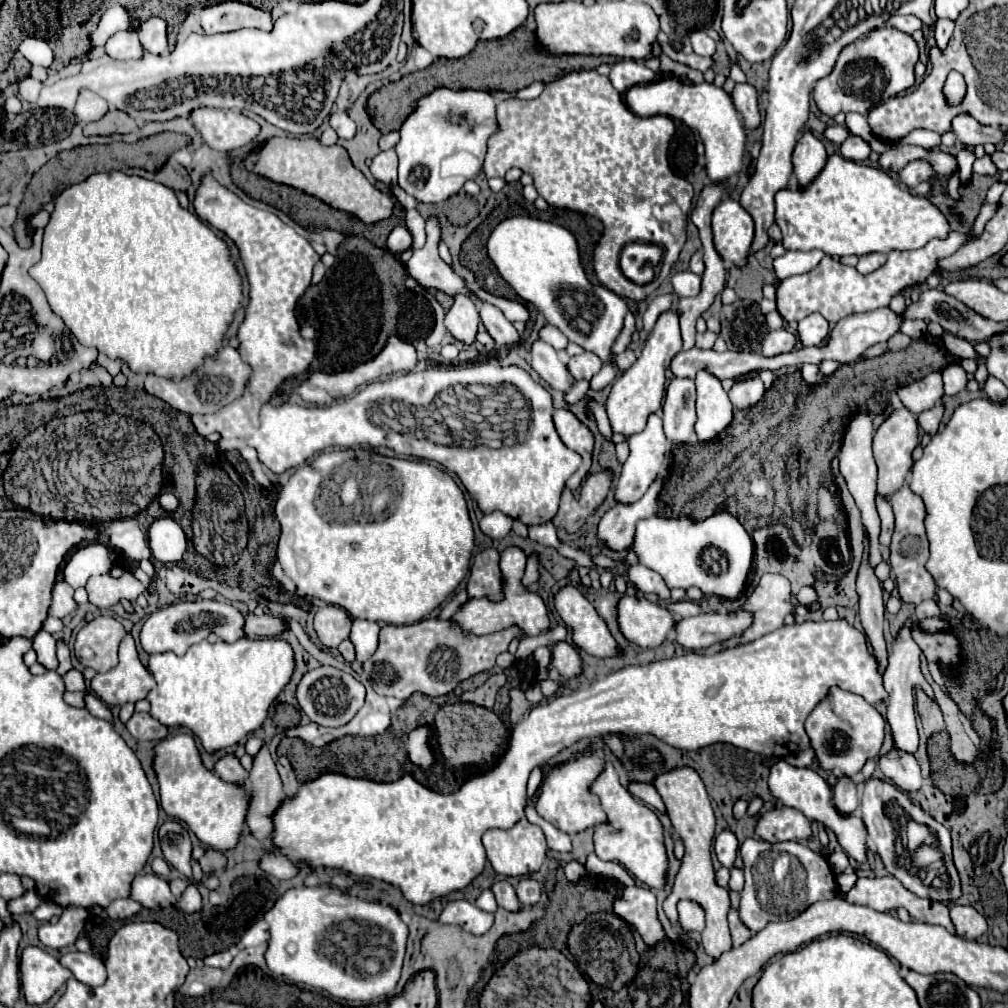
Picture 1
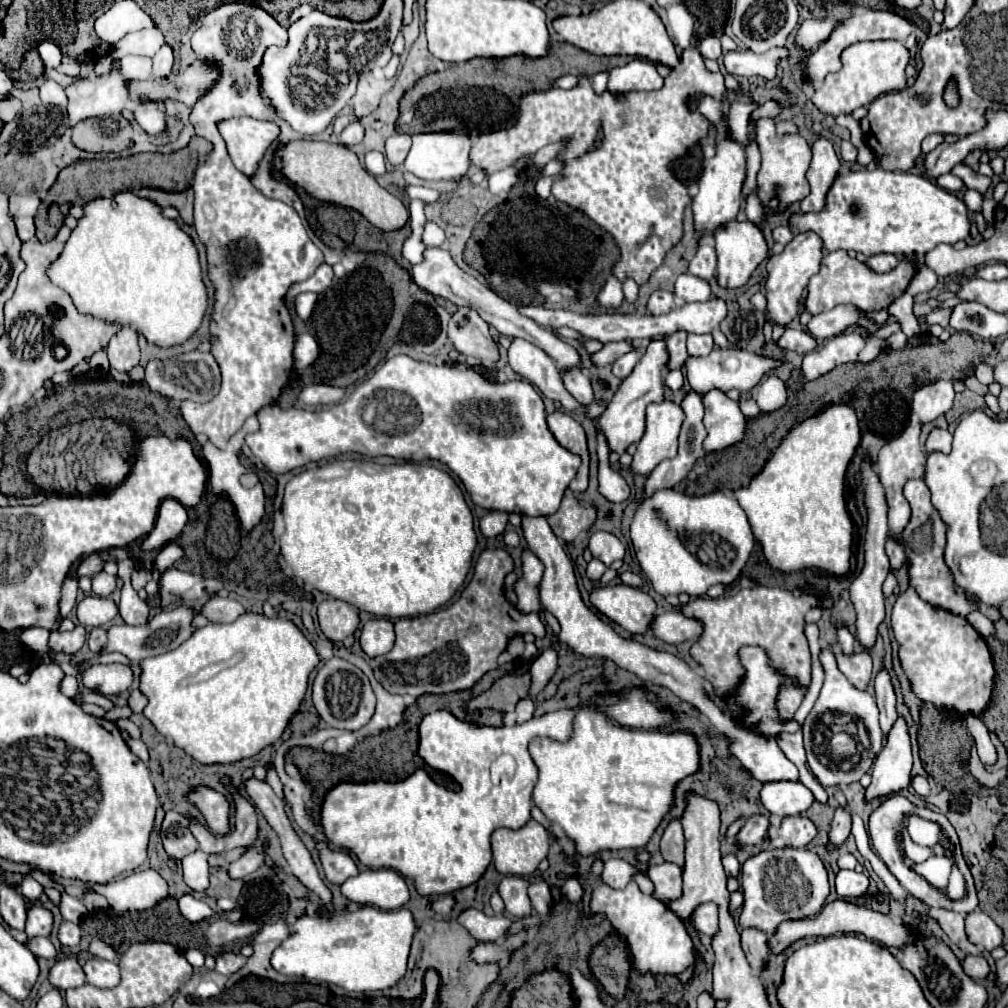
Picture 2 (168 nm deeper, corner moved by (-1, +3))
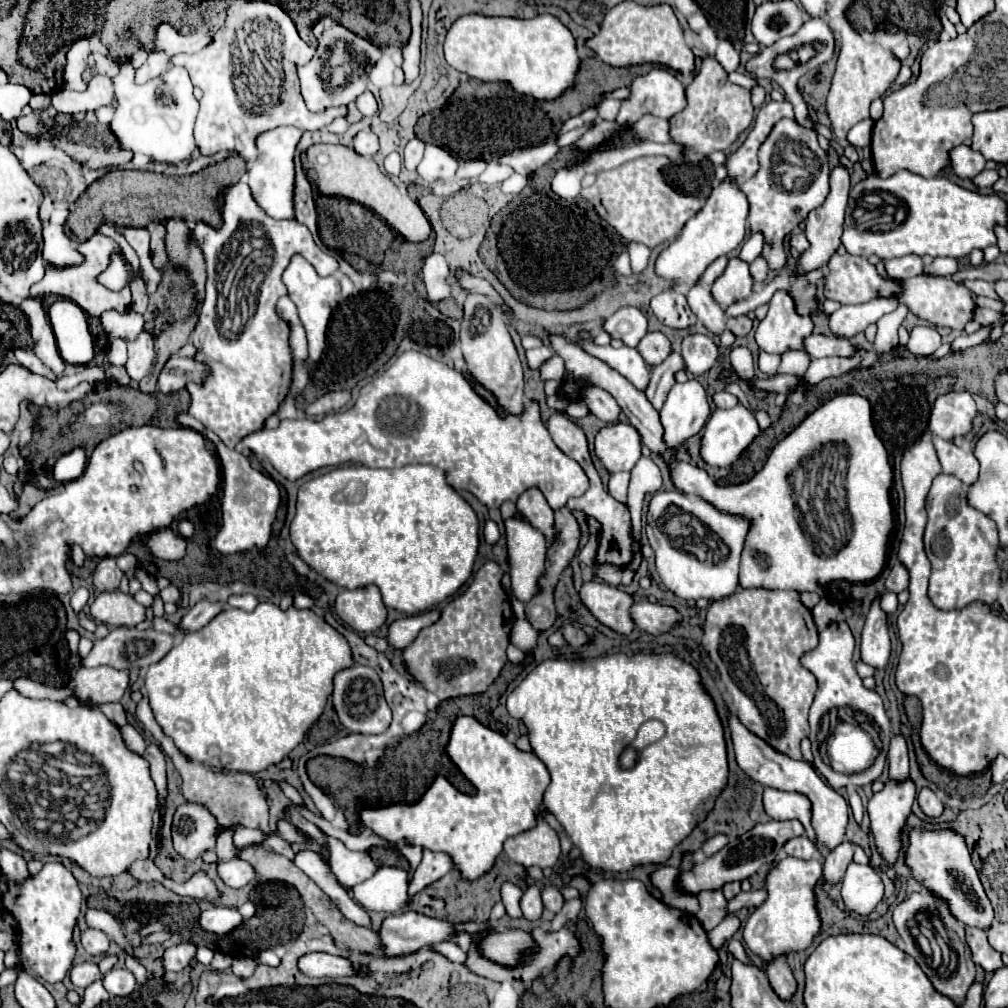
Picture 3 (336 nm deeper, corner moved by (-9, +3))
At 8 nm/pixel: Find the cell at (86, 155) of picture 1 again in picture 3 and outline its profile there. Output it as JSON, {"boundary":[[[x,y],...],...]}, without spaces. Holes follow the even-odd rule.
{"boundary":[[[228,156],[222,162],[210,164],[196,174],[166,176],[144,170],[120,170],[110,168],[102,178],[94,180],[74,202],[74,210],[64,224],[64,232],[74,240],[82,242],[90,238],[100,222],[122,224],[122,226],[146,226],[152,218],[166,220],[170,216],[184,218],[188,222],[218,224],[218,208],[222,206],[222,192],[226,186],[240,180],[246,164],[240,156]]]}

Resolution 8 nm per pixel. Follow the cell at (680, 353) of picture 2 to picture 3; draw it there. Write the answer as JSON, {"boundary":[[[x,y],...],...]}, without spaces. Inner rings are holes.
{"boundary":[[[672,352],[662,364],[654,366],[652,368],[652,376],[650,376],[650,384],[648,388],[644,390],[648,400],[652,402],[652,406],[656,410],[662,408],[670,388],[676,384],[676,372],[684,370],[684,360],[682,360],[682,354],[680,352]]]}

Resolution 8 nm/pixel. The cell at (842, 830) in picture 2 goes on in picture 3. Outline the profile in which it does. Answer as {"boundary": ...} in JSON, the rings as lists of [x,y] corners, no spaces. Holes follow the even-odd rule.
{"boundary":[[[844,840],[834,850],[830,850],[824,862],[824,880],[826,882],[842,880],[846,866],[852,862],[852,854],[854,854],[854,844],[850,840]]]}

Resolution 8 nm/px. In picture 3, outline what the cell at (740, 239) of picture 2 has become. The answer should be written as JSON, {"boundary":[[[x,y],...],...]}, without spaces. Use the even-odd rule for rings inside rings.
{"boundary":[[[736,256],[728,260],[724,274],[712,284],[712,296],[718,300],[718,304],[722,304],[722,308],[726,308],[742,298],[748,298],[752,284],[754,278],[750,274],[750,264]]]}

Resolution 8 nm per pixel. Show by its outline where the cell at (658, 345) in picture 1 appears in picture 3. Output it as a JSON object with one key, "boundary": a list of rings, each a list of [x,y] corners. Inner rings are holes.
{"boundary":[[[612,422],[606,424],[598,434],[594,442],[596,456],[610,472],[620,470],[632,470],[632,466],[640,458],[642,440],[638,430],[630,422]]]}

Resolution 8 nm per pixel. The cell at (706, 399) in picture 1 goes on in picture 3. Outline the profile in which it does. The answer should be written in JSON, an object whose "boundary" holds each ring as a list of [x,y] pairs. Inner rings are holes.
{"boundary":[[[736,404],[734,408],[716,408],[712,416],[708,418],[704,426],[704,436],[702,436],[702,458],[706,464],[719,468],[719,477],[712,477],[716,481],[723,480],[729,476],[734,460],[744,452],[744,448],[760,434],[758,422],[754,414],[742,406]]]}

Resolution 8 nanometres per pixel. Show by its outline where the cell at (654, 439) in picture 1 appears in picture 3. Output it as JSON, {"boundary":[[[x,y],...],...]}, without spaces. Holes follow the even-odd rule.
{"boundary":[[[688,380],[676,384],[660,410],[660,422],[664,428],[662,442],[668,448],[678,448],[690,436],[700,432],[708,414],[710,406],[700,382]]]}

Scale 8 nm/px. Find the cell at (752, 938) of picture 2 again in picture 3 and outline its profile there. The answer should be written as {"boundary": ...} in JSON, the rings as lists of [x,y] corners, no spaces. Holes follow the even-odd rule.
{"boundary":[[[784,954],[774,956],[774,960],[770,960],[766,964],[766,974],[768,974],[768,980],[770,980],[774,992],[778,992],[778,996],[782,1000],[788,1000],[796,992],[796,980],[792,976],[792,970],[790,970]]]}

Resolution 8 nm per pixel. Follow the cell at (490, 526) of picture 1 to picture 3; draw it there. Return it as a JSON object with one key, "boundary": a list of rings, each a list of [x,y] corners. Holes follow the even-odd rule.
{"boundary":[[[492,520],[486,522],[486,526],[484,526],[484,538],[486,538],[488,544],[494,544],[494,542],[500,540],[500,528],[498,528],[496,522],[492,522]]]}

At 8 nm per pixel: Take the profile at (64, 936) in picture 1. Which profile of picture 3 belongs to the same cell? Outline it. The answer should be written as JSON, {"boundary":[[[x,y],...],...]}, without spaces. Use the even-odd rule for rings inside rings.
{"boundary":[[[94,928],[84,930],[84,932],[80,934],[80,942],[82,942],[82,946],[86,948],[86,952],[92,954],[92,956],[104,954],[104,952],[108,950],[108,944],[110,944],[108,936],[106,936],[102,930],[94,930]]]}

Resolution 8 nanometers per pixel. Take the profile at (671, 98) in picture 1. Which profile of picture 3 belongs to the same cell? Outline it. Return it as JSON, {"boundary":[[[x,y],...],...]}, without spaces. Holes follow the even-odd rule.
{"boundary":[[[726,176],[722,182],[718,182],[718,186],[712,188],[700,212],[686,222],[682,234],[658,256],[656,274],[666,280],[672,280],[674,284],[690,286],[698,282],[700,274],[712,260],[716,260],[722,254],[730,254],[736,246],[740,246],[746,232],[746,216],[748,216],[748,200],[740,192],[738,184],[730,176]]]}

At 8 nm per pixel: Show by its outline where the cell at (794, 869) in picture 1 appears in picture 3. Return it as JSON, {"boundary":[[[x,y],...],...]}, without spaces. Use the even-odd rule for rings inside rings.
{"boundary":[[[786,856],[764,878],[766,900],[752,912],[744,926],[744,940],[748,948],[764,960],[786,954],[790,950],[806,950],[814,936],[820,932],[820,916],[816,908],[816,882],[822,874],[822,862],[818,858],[798,860]]]}

